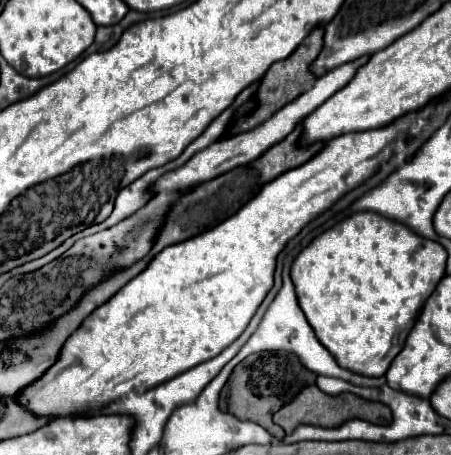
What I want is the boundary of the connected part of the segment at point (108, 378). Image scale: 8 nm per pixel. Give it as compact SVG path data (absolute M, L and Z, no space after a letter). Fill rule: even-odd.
M422 109L416 113L408 113L386 127L380 127L374 131L348 133L348 135L340 135L340 137L328 141L324 145L324 149L316 157L312 157L312 161L308 161L308 165L302 165L300 169L292 169L292 173L284 173L284 177L278 177L276 181L272 181L272 185L264 185L264 189L260 189L260 197L254 197L252 201L248 201L248 205L244 205L244 209L240 209L240 213L234 213L232 217L228 217L228 221L222 221L220 225L216 225L216 229L210 229L208 233L204 233L204 237L196 237L192 241L184 241L184 245L172 245L172 249L164 249L164 253L160 253L160 257L156 257L156 261L152 261L152 265L148 265L148 269L144 269L144 273L140 273L140 277L134 277L128 285L124 285L124 289L120 289L120 293L116 293L116 297L112 297L112 301L108 301L108 305L102 305L100 309L96 309L96 313L92 313L92 317L88 317L88 321L84 321L84 325L80 325L80 329L76 333L72 333L72 337L68 337L68 345L64 345L64 353L60 353L60 361L56 361L54 369L50 369L48 375L44 373L44 377L40 377L40 381L36 381L36 385L32 385L32 389L24 389L24 393L20 393L20 403L28 405L28 409L32 409L34 413L56 413L56 419L70 417L70 415L76 415L76 413L82 413L88 409L104 407L104 405L128 395L130 391L152 389L152 387L196 367L198 363L208 361L208 359L216 357L218 353L222 353L224 347L228 347L230 343L234 343L242 335L248 321L256 313L258 305L262 303L266 293L272 289L276 257L284 249L284 245L292 237L296 237L306 223L310 223L320 213L330 209L334 205L334 201L338 201L344 193L348 193L350 189L364 183L370 175L374 175L380 169L380 165L384 165L384 161L388 157L392 157L392 153L396 153L396 143L406 141L410 131L418 125L416 121L420 117L422 117Z

